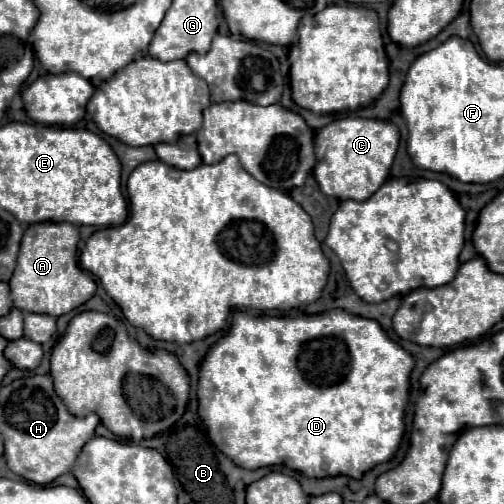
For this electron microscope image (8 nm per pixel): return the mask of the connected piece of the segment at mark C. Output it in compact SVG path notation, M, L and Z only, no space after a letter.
M346 116L317 130L317 136L315 136L317 164L315 164L313 174L315 174L315 180L321 188L321 192L325 192L327 196L335 196L339 200L349 200L349 198L351 200L367 200L389 178L389 168L393 164L397 146L399 146L399 130L395 124L385 122L385 120Z

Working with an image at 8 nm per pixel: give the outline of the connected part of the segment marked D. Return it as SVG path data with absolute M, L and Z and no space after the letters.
M327 310L321 314L305 314L297 318L289 316L253 316L249 312L235 312L233 322L229 332L215 342L199 370L199 388L197 388L197 398L199 398L199 416L207 426L207 434L211 442L227 454L237 466L241 468L263 468L263 466L275 466L283 464L291 470L299 470L309 478L327 478L327 476L351 476L351 478L361 478L367 470L371 470L375 464L381 464L389 460L403 438L403 412L405 404L409 398L409 376L413 370L413 358L409 352L405 352L397 342L393 342L385 330L369 318L353 316L347 314L345 310Z

